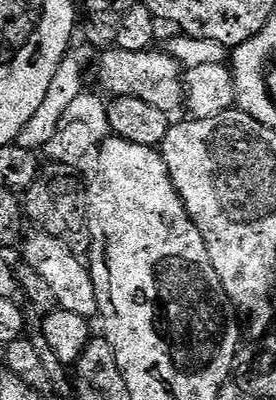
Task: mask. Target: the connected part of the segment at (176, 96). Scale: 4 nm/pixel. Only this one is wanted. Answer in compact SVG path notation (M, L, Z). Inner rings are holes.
M105 49L96 56L97 83L102 92L110 91L110 96L139 97L139 101L147 101L147 105L155 105L155 109L163 109L173 113L177 106L187 99L183 67L180 67L165 51L150 49L147 51L123 51Z

